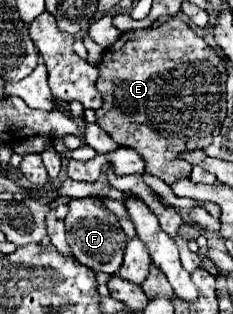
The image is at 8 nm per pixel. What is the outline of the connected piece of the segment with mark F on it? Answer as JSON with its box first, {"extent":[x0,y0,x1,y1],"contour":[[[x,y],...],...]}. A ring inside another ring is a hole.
{"extent":[64,197,126,275],"contour":[[[98,197],[72,199],[68,207],[70,207],[70,215],[66,215],[64,221],[66,221],[66,237],[72,255],[82,265],[88,265],[94,271],[104,271],[114,275],[122,265],[124,247],[126,247],[126,235],[118,223],[118,217],[110,213]]]}

